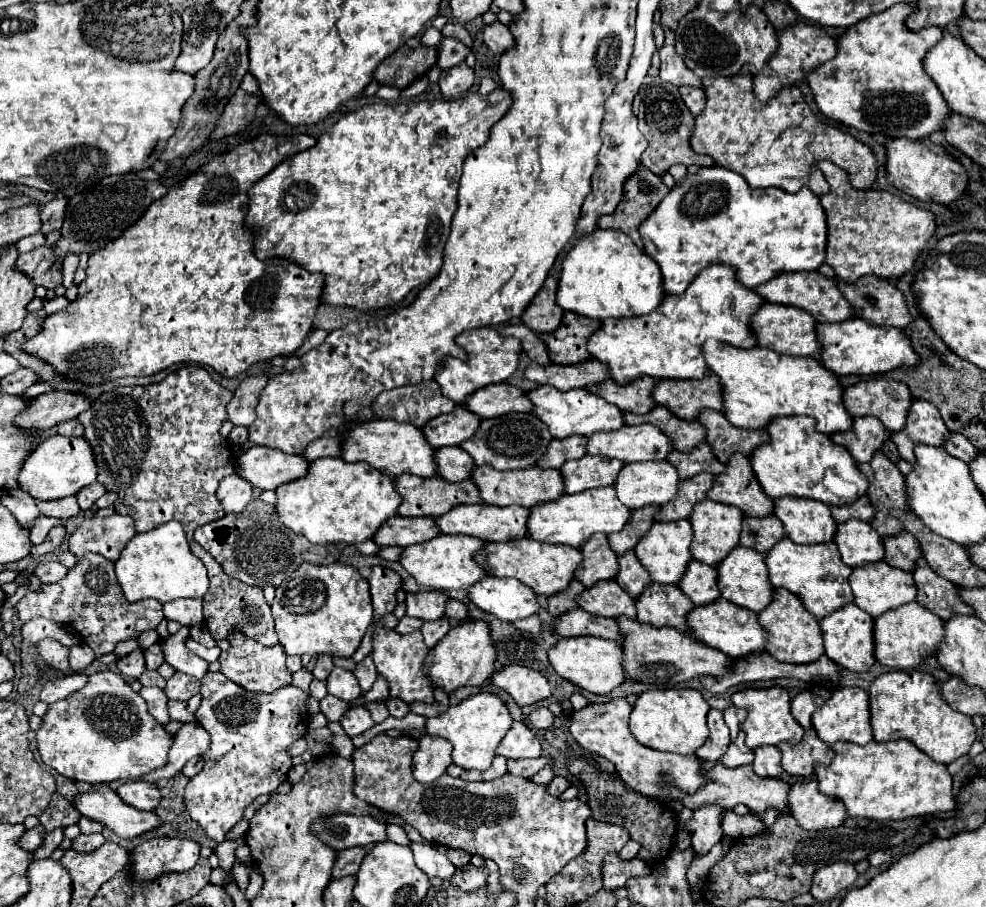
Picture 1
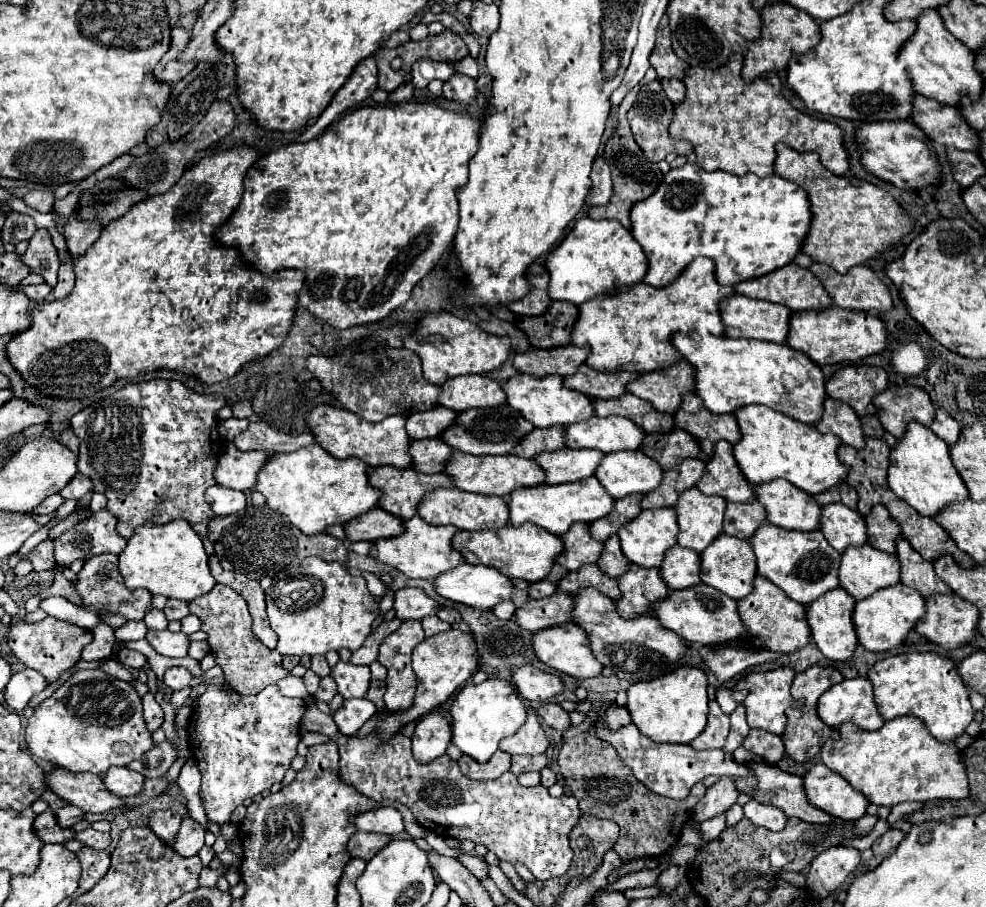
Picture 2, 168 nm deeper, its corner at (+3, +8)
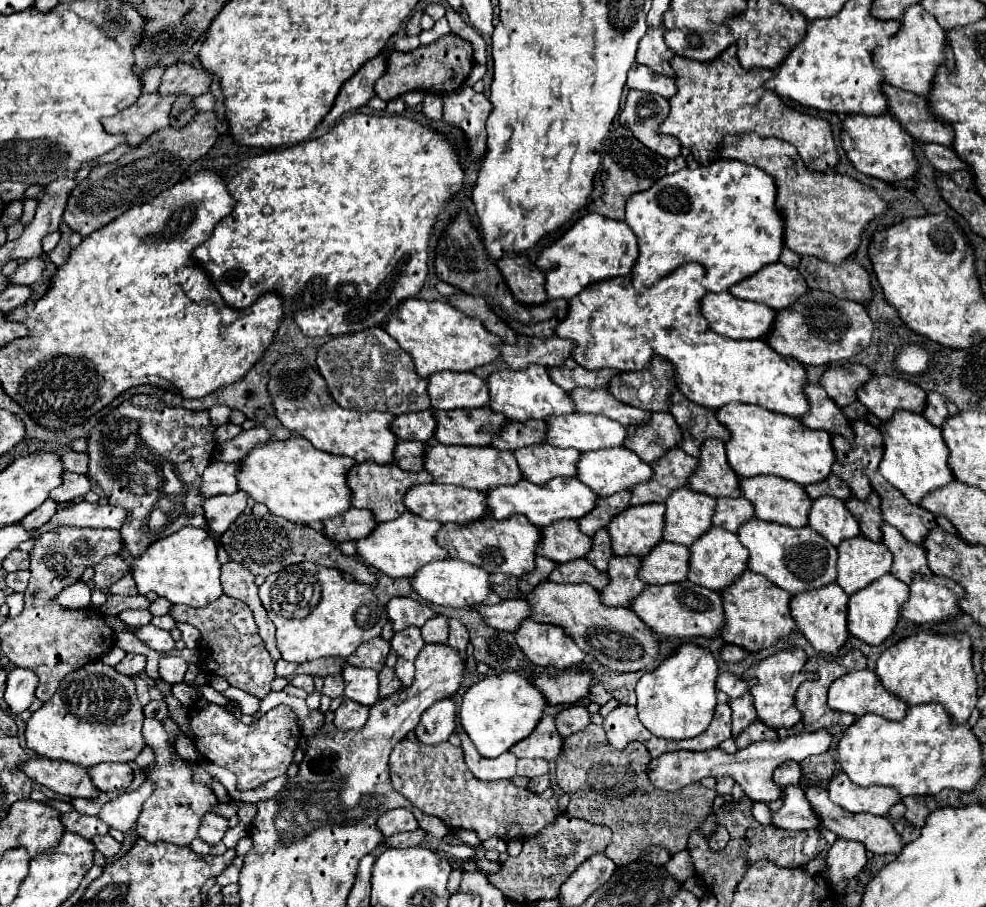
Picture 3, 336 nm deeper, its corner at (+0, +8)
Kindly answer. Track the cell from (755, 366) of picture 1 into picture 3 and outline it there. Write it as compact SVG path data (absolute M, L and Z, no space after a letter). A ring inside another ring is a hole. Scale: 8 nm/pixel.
M660 329L652 335L652 343L654 343L654 351L660 357L672 361L672 365L676 367L676 383L678 383L680 391L696 405L720 409L732 401L738 401L738 403L754 403L768 411L790 415L796 419L800 419L800 417L804 417L804 413L808 413L808 399L804 397L804 385L808 385L806 369L796 359L776 353L766 341L760 341L760 339L734 341L734 339L722 337L714 331L704 331L698 335L698 339L684 341L676 331Z

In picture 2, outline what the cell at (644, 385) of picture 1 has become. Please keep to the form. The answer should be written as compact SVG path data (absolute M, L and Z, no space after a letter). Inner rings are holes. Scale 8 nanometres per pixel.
M581 365L575 375L563 377L563 385L595 399L611 399L611 397L621 397L625 393L625 385L635 377L637 373L629 371L601 373L589 369L587 365Z

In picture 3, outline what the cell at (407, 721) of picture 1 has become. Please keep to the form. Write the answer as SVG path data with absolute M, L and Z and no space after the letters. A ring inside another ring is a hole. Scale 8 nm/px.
M465 732L460 733L460 739L461 747L464 749L464 761L476 779L496 781L496 779L512 779L516 775L516 757L510 751L496 759L484 759Z

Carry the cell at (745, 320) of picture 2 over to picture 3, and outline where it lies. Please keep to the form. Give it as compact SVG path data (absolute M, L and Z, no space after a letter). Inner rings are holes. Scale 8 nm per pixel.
M706 293L702 313L710 329L730 339L766 339L774 325L776 311L754 301L726 293Z

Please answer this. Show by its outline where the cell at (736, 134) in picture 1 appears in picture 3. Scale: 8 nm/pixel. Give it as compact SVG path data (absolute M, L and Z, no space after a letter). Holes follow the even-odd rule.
M730 45L716 61L700 63L676 55L672 59L678 93L670 99L670 115L660 125L660 133L674 135L682 147L688 147L700 165L710 165L720 151L726 135L758 133L760 137L778 137L790 141L802 161L812 171L834 171L840 157L826 119L788 107L776 93L764 87L774 73L768 69L742 69L736 45Z

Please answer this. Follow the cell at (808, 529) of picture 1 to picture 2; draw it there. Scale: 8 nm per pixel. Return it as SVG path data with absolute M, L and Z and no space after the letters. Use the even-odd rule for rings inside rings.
M785 479L753 485L755 499L765 507L767 521L795 531L815 531L819 529L821 507L813 495L789 485Z

